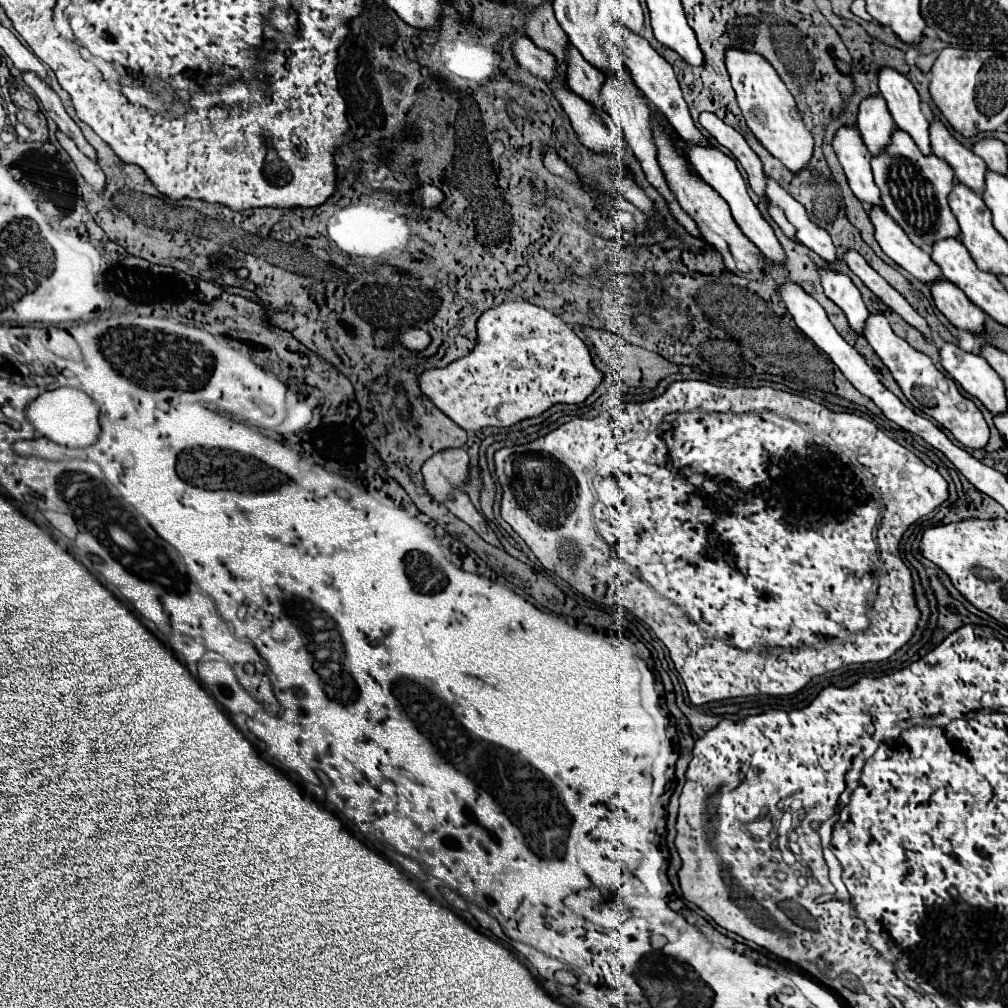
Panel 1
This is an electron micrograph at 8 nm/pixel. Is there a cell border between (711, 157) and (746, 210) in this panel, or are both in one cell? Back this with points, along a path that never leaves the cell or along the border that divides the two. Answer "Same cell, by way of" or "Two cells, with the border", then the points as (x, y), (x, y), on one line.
Same cell, by way of (721, 184)

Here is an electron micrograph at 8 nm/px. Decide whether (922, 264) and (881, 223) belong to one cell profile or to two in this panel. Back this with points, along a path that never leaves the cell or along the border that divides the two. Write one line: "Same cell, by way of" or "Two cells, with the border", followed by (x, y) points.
Same cell, by way of (896, 248)

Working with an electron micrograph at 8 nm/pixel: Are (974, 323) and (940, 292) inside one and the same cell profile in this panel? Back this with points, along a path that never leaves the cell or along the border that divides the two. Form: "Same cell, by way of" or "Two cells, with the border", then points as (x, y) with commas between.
Same cell, by way of (971, 324), (958, 306)

